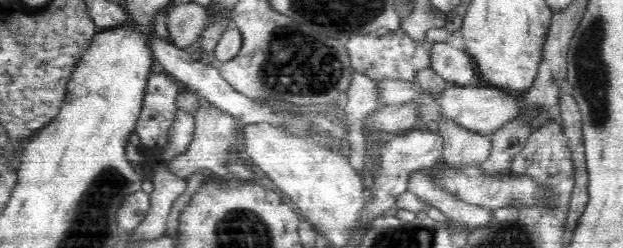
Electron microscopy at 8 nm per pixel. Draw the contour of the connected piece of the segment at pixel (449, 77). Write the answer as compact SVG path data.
M446 41L430 44L430 67L445 81L471 85L477 74L475 58L466 50L453 48Z

